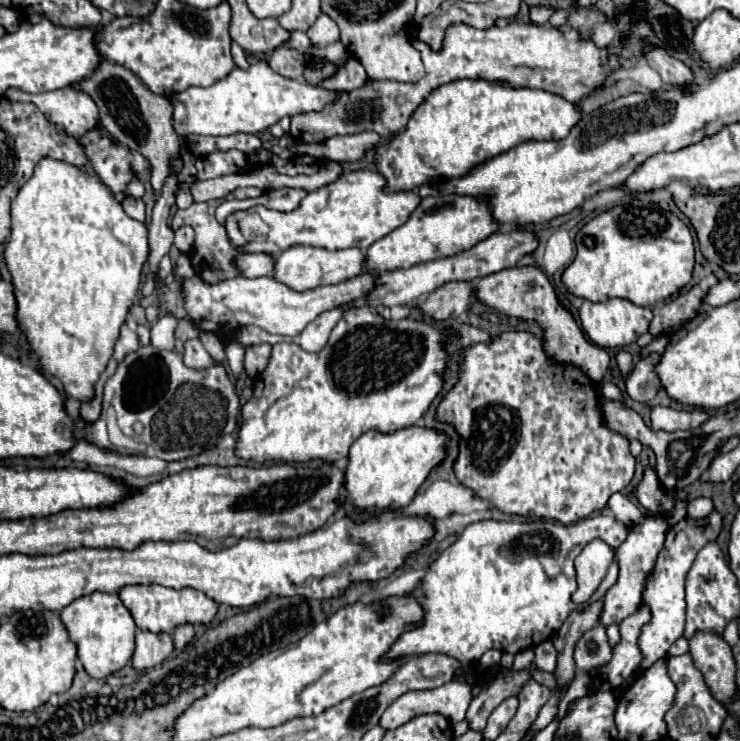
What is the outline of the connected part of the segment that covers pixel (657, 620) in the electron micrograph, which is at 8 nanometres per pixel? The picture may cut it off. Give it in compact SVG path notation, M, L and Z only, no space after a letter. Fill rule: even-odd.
M712 511L702 521L694 521L694 519L688 521L686 519L686 521L676 523L668 529L664 549L660 551L660 555L654 563L654 569L646 575L646 583L644 583L644 591L642 591L642 603L650 609L652 619L642 627L642 631L638 635L638 647L640 647L642 657L644 657L640 663L640 669L648 669L652 663L656 663L656 659L664 659L668 655L668 649L672 647L672 643L682 637L684 611L686 611L686 603L684 603L686 573L692 567L696 553L706 543L716 541L720 529L722 529L722 515L718 511Z

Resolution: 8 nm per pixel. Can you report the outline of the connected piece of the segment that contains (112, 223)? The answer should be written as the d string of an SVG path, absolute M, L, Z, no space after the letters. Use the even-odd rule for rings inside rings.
M44 157L38 165L34 175L24 183L24 187L20 189L18 197L12 203L12 235L10 241L6 243L4 249L4 259L6 259L6 267L12 275L12 285L14 285L14 295L16 295L16 321L20 331L26 335L26 341L32 349L34 355L38 355L38 361L42 365L42 369L54 377L58 377L64 385L64 391L78 399L78 401L90 401L94 397L94 383L98 381L100 373L104 371L104 367L108 365L108 359L112 357L114 351L114 343L118 339L120 327L126 321L128 309L134 303L138 289L140 289L140 275L142 275L142 267L146 263L148 257L148 229L144 223L128 217L122 209L122 205L114 199L114 193L108 191L108 187L104 187L104 183L100 183L100 179L96 179L96 175L88 175L82 173L78 167L72 167L70 163L64 161L56 161L56 159L48 159Z

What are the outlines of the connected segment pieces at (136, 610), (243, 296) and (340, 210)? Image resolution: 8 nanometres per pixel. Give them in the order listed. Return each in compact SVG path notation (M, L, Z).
M126 585L118 591L124 607L130 611L138 629L152 633L172 633L176 625L184 623L204 623L208 625L216 615L216 603L208 599L202 591L192 589L170 589L162 585Z
M366 271L364 275L342 281L338 285L316 287L312 291L298 293L292 291L290 287L284 287L282 283L276 283L276 279L272 277L248 279L236 275L232 279L224 279L210 285L204 283L200 275L194 275L182 281L182 297L184 297L184 311L194 321L194 325L202 331L220 335L220 333L228 333L230 329L236 329L238 325L258 325L270 333L298 335L312 319L316 319L316 315L320 315L320 311L364 297L374 287L374 277L376 273Z
M358 169L358 171L342 173L334 183L310 191L294 211L282 213L282 211L266 209L262 205L256 207L260 217L266 217L265 221L270 225L268 241L260 243L256 249L246 249L244 245L247 241L238 227L241 211L227 217L225 229L234 246L242 246L238 247L240 251L250 251L250 253L278 255L280 251L286 251L292 245L312 245L328 251L346 249L346 247L368 249L376 239L382 239L396 227L404 225L410 213L418 207L418 203L420 203L420 195L416 191L384 193L384 177L380 173L376 173L374 169Z

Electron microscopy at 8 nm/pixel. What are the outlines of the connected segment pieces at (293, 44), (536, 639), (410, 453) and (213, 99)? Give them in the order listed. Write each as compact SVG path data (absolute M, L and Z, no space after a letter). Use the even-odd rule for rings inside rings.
M291 31L290 39L283 43L283 46L288 48L296 49L301 53L305 53L305 51L311 45L310 40L305 32L302 31Z
M600 513L594 517L580 519L570 525L556 521L478 521L468 525L462 535L444 549L434 563L428 565L420 585L408 595L416 599L424 611L422 623L416 629L404 631L392 647L384 653L382 661L406 659L410 655L444 653L458 659L464 665L474 663L488 649L498 649L516 655L518 651L530 649L548 641L562 627L564 619L576 609L570 595L576 591L574 559L586 543L592 539L604 539L608 545L618 547L628 535L624 523L616 523L612 515Z
M406 427L388 435L366 431L352 443L344 471L344 489L354 507L360 511L388 511L408 505L430 469L444 459L444 443L442 433L426 427Z
M258 61L258 63L252 63L248 69L234 67L224 79L218 79L210 87L186 87L184 91L172 93L168 99L172 105L172 127L178 135L190 135L190 133L198 133L198 135L250 133L250 135L256 135L256 133L266 131L274 123L278 123L282 117L292 117L292 115L298 115L300 111L320 111L320 107L334 103L338 97L340 97L338 91L324 91L312 85L282 77L274 73L266 61Z

